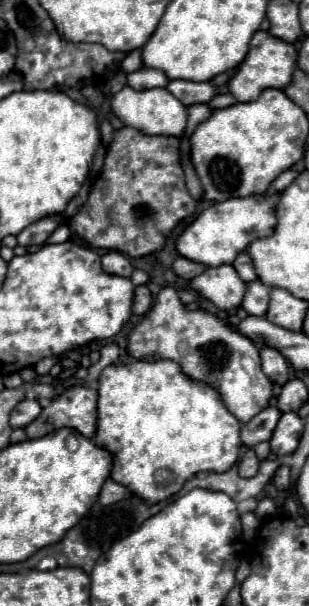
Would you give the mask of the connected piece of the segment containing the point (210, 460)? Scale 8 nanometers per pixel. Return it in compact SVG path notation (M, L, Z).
M134 360L124 366L110 364L100 374L98 430L94 444L114 454L112 480L130 488L148 504L174 496L184 482L198 472L226 472L238 460L240 428L240 420L228 412L220 394L212 386L188 378L172 360Z

